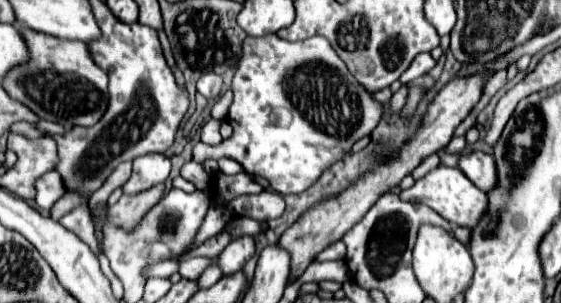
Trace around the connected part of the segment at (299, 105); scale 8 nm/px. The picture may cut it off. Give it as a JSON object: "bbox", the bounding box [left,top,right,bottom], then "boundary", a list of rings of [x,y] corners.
{"bbox":[192,35,384,195],"boundary":[[[278,35],[246,37],[242,59],[232,79],[232,93],[234,103],[226,117],[234,129],[232,137],[214,147],[197,143],[192,160],[202,164],[206,159],[230,157],[238,161],[246,173],[268,179],[270,187],[280,195],[306,191],[330,165],[340,161],[358,139],[370,135],[384,115],[382,105],[372,99],[372,93],[356,83],[344,61],[332,51],[328,39],[320,35],[294,43],[284,41]]]}

